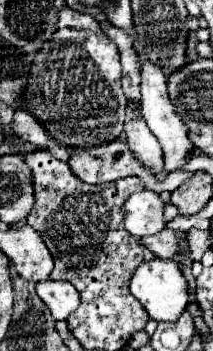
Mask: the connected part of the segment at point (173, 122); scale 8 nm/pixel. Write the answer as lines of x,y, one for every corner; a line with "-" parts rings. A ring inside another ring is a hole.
138,54
140,58
140,74
142,74
142,114
146,124
150,126
150,132
158,138
162,152
164,152
164,162
166,162
166,172
178,170
184,160
188,158
188,152
194,148
190,138
188,138
188,128
184,126
184,122
180,120
180,116
176,114
170,98
168,98
168,90
166,90
166,76
164,70
160,66
154,66
154,62
146,62
146,58
142,58
142,54

